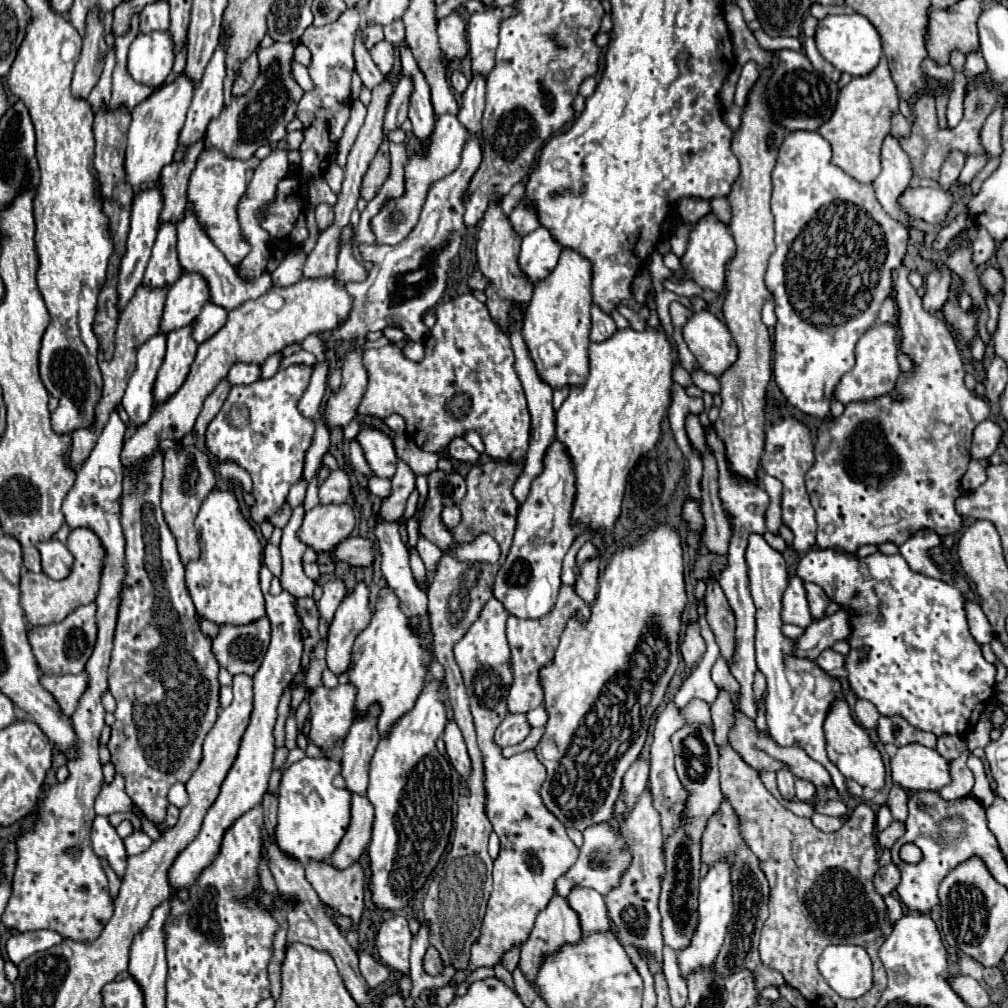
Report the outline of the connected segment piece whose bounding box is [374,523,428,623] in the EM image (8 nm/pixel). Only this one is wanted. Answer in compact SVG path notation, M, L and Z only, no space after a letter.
M376 523L374 535L378 539L382 573L388 581L388 587L396 591L400 607L404 607L404 611L412 615L412 623L420 623L420 615L428 611L426 593L420 591L420 587L416 587L410 569L410 557L398 533L398 523Z

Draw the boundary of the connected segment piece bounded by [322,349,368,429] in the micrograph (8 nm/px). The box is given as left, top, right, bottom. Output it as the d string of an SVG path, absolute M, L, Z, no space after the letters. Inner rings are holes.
M358 349L348 351L342 365L342 385L338 393L330 393L322 411L322 421L326 427L346 427L354 419L356 407L366 389L366 381L368 377L362 365L362 353Z

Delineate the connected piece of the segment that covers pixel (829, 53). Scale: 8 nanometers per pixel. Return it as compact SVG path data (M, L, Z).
M860 13L826 15L816 27L816 47L828 63L832 63L838 71L850 73L852 77L860 77L860 75L870 73L878 65L878 59L882 55L880 37L874 29L874 25Z

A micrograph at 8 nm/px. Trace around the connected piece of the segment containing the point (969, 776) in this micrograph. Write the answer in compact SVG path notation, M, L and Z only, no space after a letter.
M964 751L960 755L958 761L950 763L950 775L952 775L952 783L940 789L940 797L942 799L960 799L966 797L972 787L974 787L974 773L968 769L966 765L966 757L970 755L970 751Z

